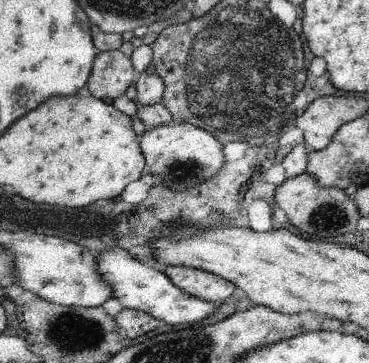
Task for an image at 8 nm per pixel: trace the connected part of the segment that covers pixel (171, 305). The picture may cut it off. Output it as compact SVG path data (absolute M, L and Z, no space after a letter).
M124 249L102 251L102 253L96 255L96 259L98 259L100 275L104 277L104 281L108 285L112 285L114 299L118 299L124 309L136 309L136 311L150 313L154 319L164 321L166 325L194 327L194 325L200 325L206 317L214 315L216 309L220 307L216 303L208 303L204 299L198 299L198 297L192 297L192 295L184 293L160 269L148 267L142 261L136 261Z

